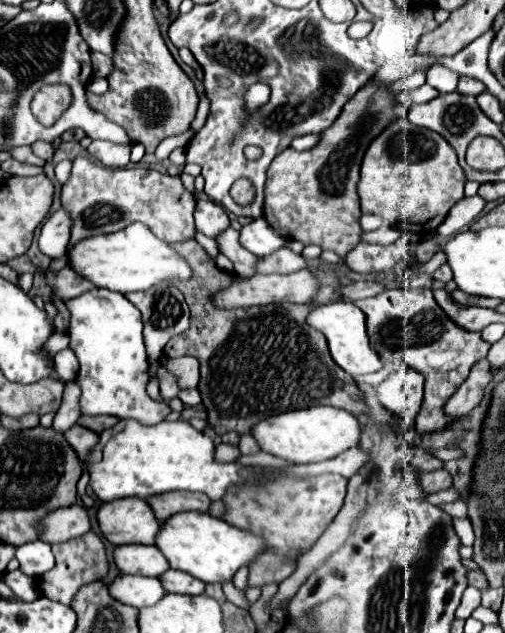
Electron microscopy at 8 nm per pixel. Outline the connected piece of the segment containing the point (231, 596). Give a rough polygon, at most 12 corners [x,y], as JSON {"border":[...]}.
{"border":[[223,584],[223,594],[229,602],[241,608],[249,608],[245,594],[233,586]]}

